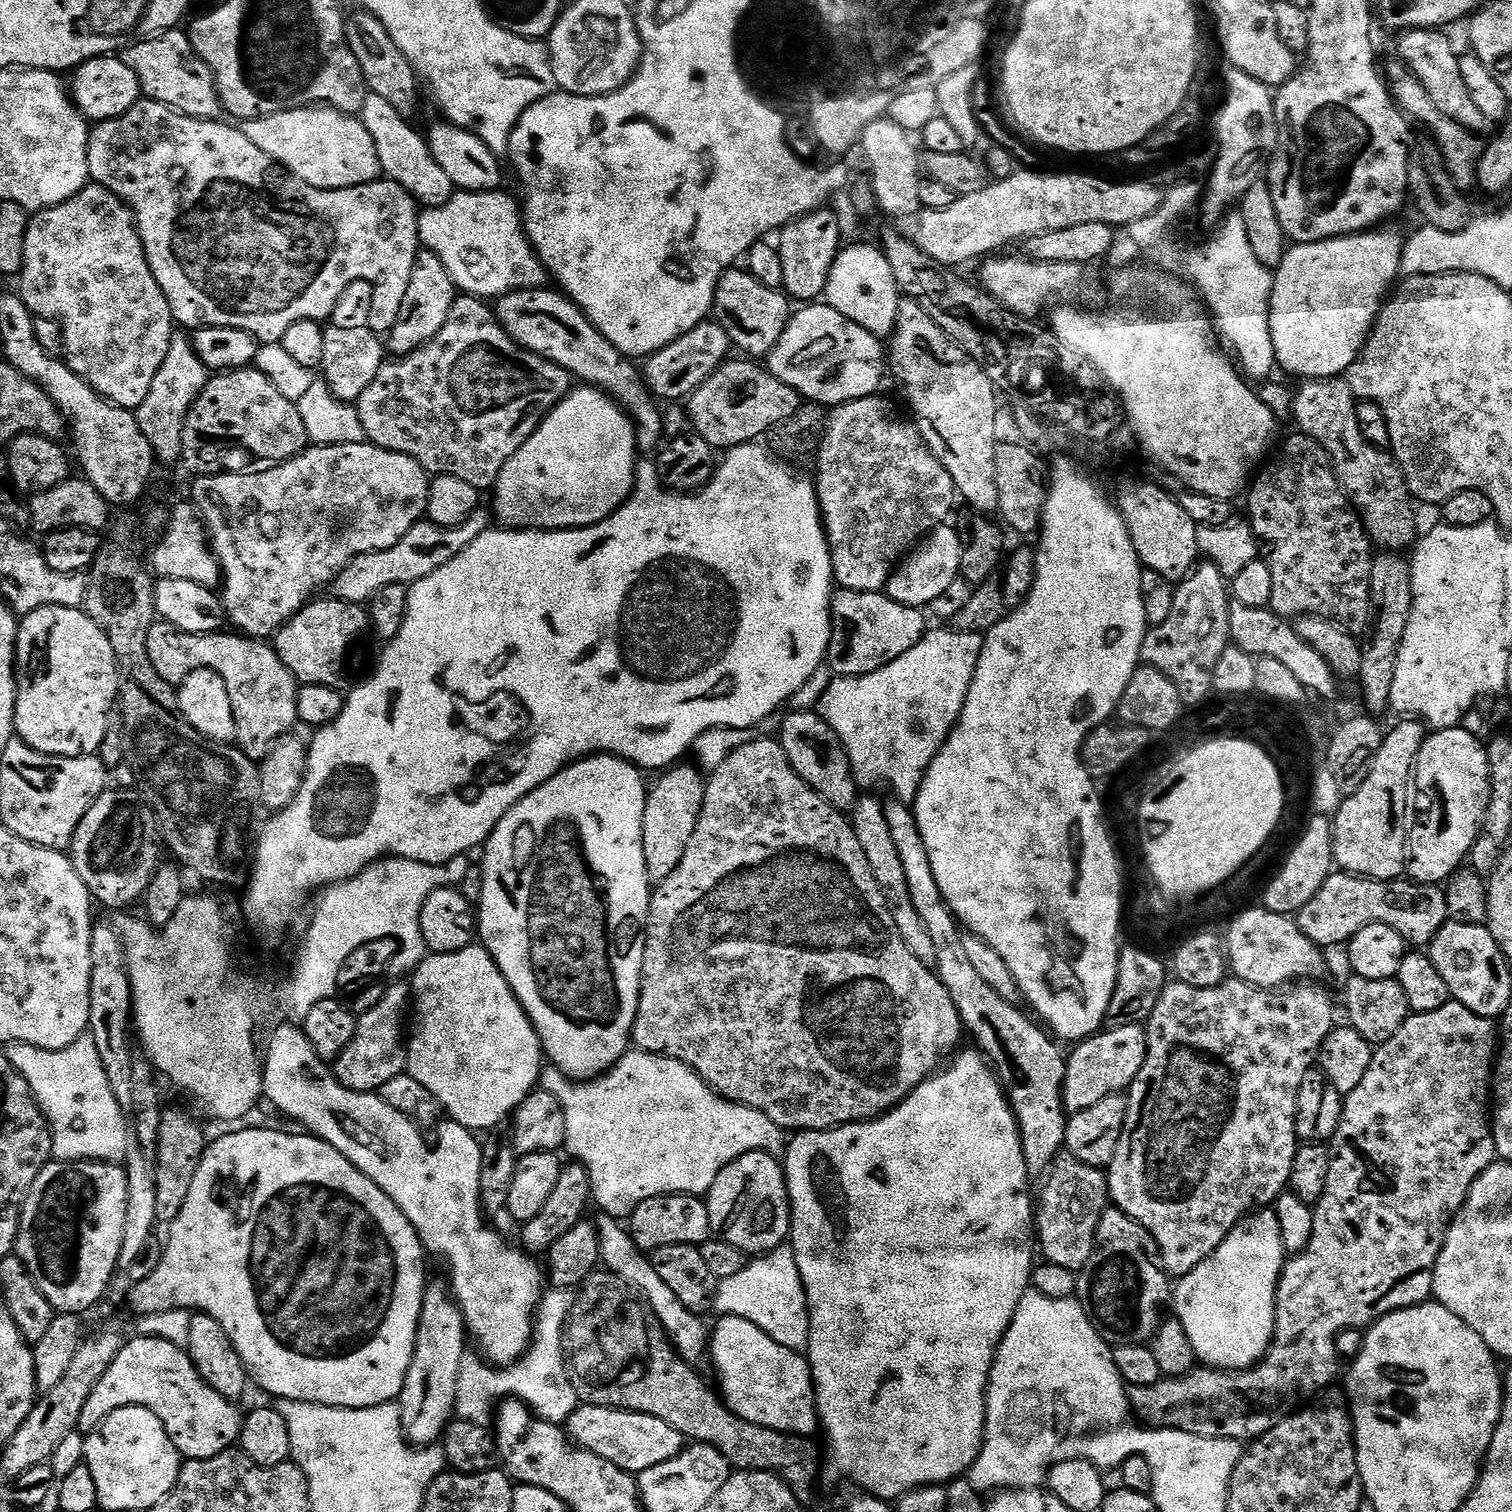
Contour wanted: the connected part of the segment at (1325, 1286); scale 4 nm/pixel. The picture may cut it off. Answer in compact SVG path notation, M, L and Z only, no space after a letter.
M1450 1002L1438 1010L1409 1015L1408 1020L1402 1022L1398 1034L1394 1034L1394 1038L1390 1038L1373 1051L1370 1070L1366 1070L1362 1083L1349 1096L1344 1097L1342 1118L1338 1122L1338 1130L1333 1134L1328 1148L1330 1174L1326 1178L1326 1194L1322 1194L1312 1214L1314 1234L1310 1234L1310 1242L1306 1250L1291 1257L1285 1263L1280 1275L1276 1291L1274 1338L1268 1348L1268 1355L1253 1368L1243 1368L1241 1372L1225 1372L1218 1368L1197 1366L1185 1376L1161 1378L1154 1386L1129 1387L1128 1407L1141 1425L1152 1430L1182 1430L1186 1434L1194 1434L1207 1440L1241 1442L1256 1440L1274 1426L1278 1426L1278 1422L1282 1422L1287 1416L1291 1416L1293 1412L1305 1407L1309 1402L1315 1401L1321 1393L1333 1387L1332 1379L1335 1378L1336 1367L1338 1367L1336 1358L1338 1334L1351 1328L1367 1330L1386 1314L1403 1308L1413 1308L1419 1304L1427 1304L1433 1299L1434 1274L1432 1271L1436 1268L1448 1228L1462 1210L1476 1179L1498 1160L1490 1119L1490 1093L1494 1088L1494 1065L1498 1059L1498 1028L1497 1025L1495 1028L1492 1024L1495 1023L1489 1017L1479 1016L1474 1014L1474 1010L1466 1010L1466 1006Z

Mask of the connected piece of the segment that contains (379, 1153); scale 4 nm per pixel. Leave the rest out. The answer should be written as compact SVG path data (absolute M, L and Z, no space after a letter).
M296 1026L277 1027L271 1033L272 1036L268 1040L268 1057L263 1057L263 1095L268 1098L269 1102L277 1108L284 1116L289 1116L292 1120L297 1120L301 1124L301 1129L307 1130L311 1135L317 1136L319 1140L325 1140L330 1146L334 1146L334 1150L338 1150L338 1154L342 1154L351 1164L358 1170L362 1170L362 1174L366 1174L366 1178L373 1180L380 1189L382 1189L389 1198L398 1206L398 1210L402 1210L402 1214L406 1214L406 1218L410 1218L410 1222L416 1227L416 1233L420 1235L420 1243L424 1245L429 1253L432 1252L436 1256L441 1256L448 1263L448 1272L452 1275L450 1279L450 1291L460 1308L460 1313L464 1315L464 1323L466 1331L473 1341L480 1343L479 1351L482 1353L483 1359L493 1366L507 1366L515 1364L516 1361L524 1355L529 1349L529 1343L533 1337L534 1317L537 1308L540 1305L541 1295L546 1288L546 1276L535 1259L529 1256L527 1252L519 1247L508 1248L508 1244L495 1232L492 1228L487 1228L485 1217L482 1215L480 1206L480 1175L482 1174L482 1144L478 1139L475 1140L473 1129L464 1128L455 1122L444 1122L435 1129L436 1149L428 1148L428 1144L424 1141L425 1133L417 1128L411 1120L407 1120L402 1114L398 1114L398 1110L394 1110L394 1106L386 1106L383 1098L374 1092L355 1092L346 1086L342 1086L338 1082L335 1071L316 1053L314 1046L310 1046L310 1042L306 1038L306 1034Z

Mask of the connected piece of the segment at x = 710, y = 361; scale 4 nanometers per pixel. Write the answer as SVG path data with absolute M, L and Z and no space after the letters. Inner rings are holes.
M715 322L699 324L694 326L694 330L674 338L670 346L662 346L662 350L653 352L643 361L644 384L657 401L687 401L688 397L698 390L698 386L702 386L702 382L706 382L706 378L714 374L714 370L722 367L732 351L732 339L721 324Z

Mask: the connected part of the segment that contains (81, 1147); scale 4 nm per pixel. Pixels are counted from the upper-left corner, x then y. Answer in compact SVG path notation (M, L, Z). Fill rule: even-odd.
M90 1034L79 1036L70 1046L62 1050L42 1050L29 1044L7 1045L8 1060L26 1078L38 1106L52 1131L52 1155L61 1160L106 1160L123 1161L126 1146L130 1143L130 1124L125 1109L121 1108L110 1082L106 1079L106 1070L102 1070L102 1058L98 1058L98 1046Z

